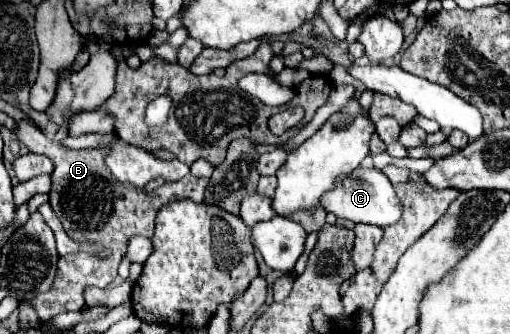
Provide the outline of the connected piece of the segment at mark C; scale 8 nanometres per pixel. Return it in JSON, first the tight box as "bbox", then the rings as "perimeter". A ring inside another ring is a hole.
{"bbox":[321,166,401,226],"perimeter":[[[359,166],[351,176],[341,180],[335,188],[321,196],[321,206],[327,212],[333,212],[337,218],[345,218],[353,224],[373,224],[373,226],[389,226],[389,222],[397,222],[401,218],[401,204],[395,200],[395,190],[389,178],[377,168]]]}

